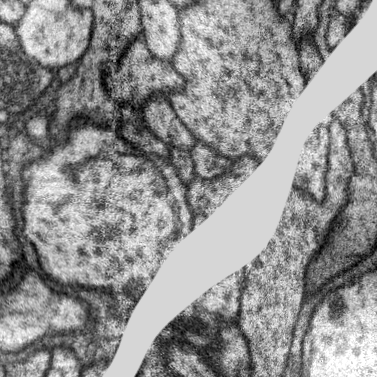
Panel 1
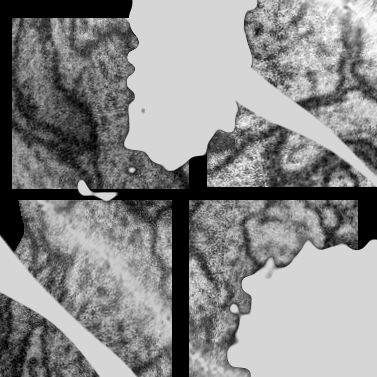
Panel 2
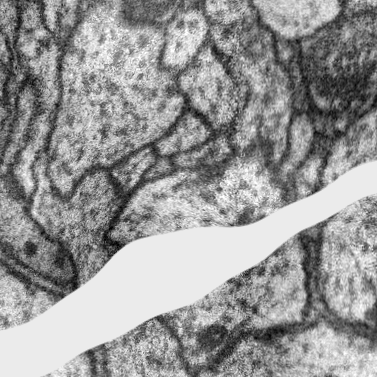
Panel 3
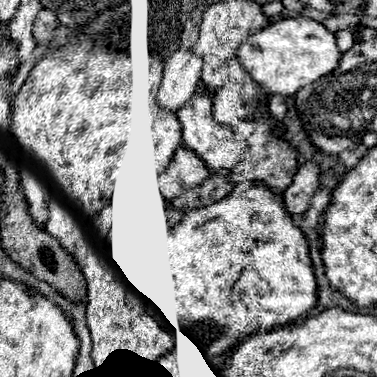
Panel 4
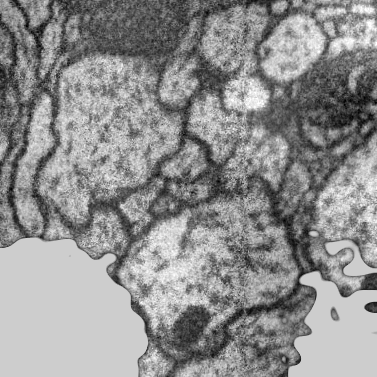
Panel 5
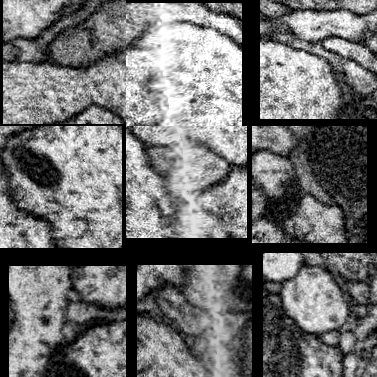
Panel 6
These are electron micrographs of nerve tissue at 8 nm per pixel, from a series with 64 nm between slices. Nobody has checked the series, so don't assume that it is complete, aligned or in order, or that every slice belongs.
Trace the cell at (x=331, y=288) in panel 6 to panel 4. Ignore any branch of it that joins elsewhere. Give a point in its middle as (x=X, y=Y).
(x=302, y=49)

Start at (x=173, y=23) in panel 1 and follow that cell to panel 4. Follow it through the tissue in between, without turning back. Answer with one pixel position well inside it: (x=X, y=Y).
(x=181, y=73)

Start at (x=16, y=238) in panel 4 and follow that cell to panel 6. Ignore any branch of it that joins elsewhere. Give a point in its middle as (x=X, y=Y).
(x=119, y=24)

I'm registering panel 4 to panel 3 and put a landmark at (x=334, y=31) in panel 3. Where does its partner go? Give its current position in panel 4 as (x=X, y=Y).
(x=338, y=82)

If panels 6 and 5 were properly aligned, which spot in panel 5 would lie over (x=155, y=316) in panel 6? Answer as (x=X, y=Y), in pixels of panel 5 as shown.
(x=300, y=220)

